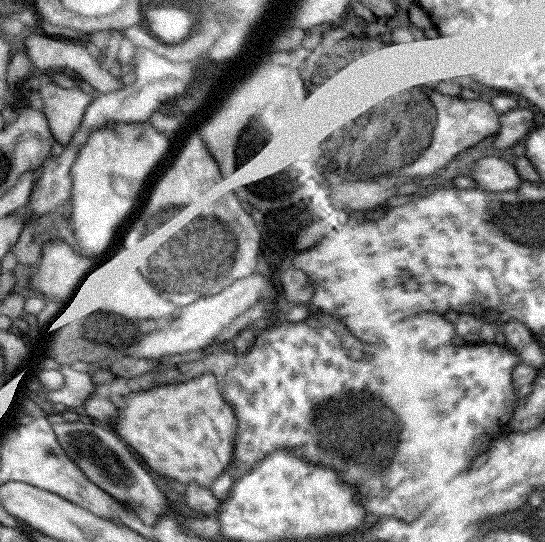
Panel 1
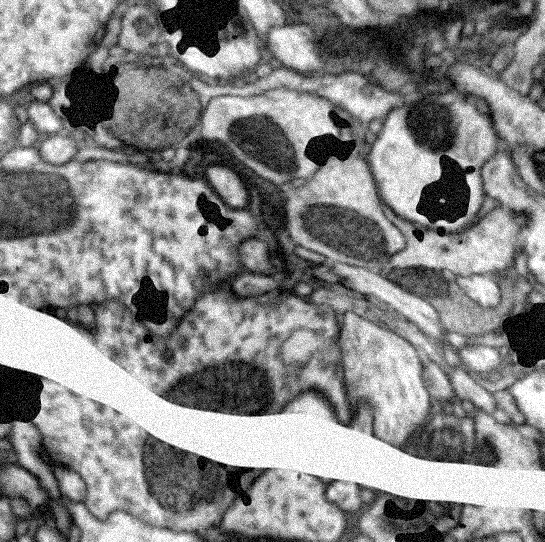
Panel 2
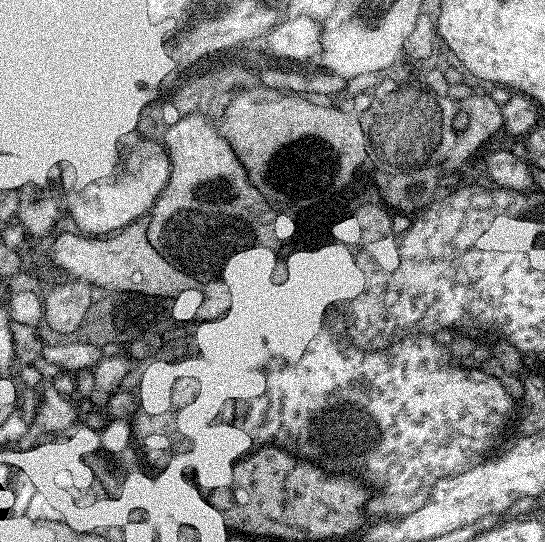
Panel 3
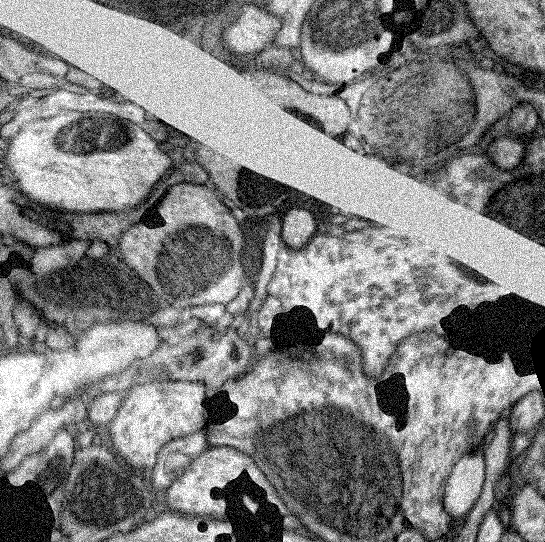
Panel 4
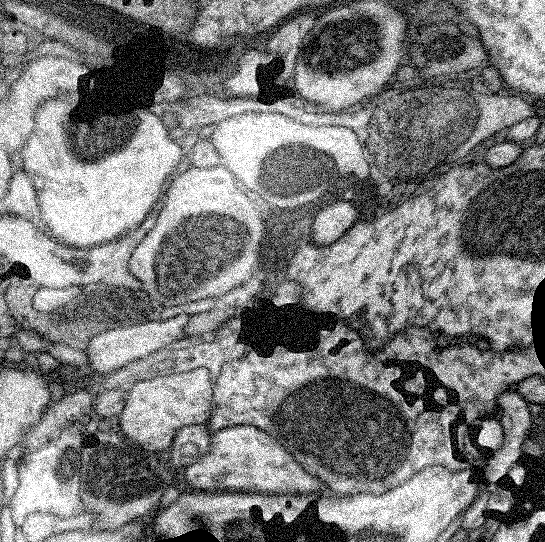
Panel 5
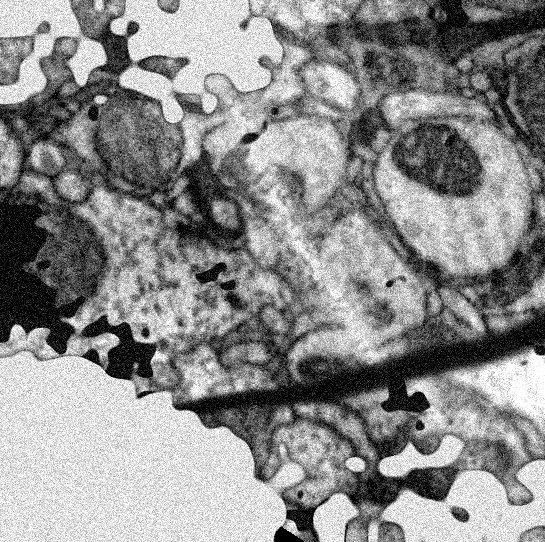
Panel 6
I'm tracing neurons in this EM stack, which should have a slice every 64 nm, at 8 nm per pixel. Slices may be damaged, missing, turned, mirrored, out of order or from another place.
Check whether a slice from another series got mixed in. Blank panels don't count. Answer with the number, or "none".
none

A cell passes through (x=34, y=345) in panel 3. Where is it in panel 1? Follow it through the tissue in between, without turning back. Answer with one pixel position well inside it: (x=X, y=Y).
(x=17, y=351)

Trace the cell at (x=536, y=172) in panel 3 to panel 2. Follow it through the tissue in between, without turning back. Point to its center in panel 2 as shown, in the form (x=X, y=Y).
(x=27, y=135)

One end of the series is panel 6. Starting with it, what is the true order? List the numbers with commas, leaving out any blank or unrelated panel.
6, 4, 5, 2, 1, 3

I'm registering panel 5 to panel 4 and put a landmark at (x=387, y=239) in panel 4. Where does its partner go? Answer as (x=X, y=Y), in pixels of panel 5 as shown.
(x=414, y=213)

